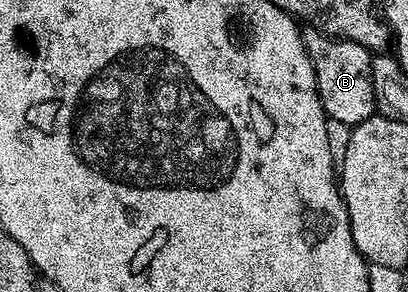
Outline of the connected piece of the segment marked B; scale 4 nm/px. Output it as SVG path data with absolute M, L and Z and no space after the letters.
M314 28L303 30L303 43L315 69L315 84L327 117L349 127L369 120L376 113L371 71L372 51L344 38L330 38Z

